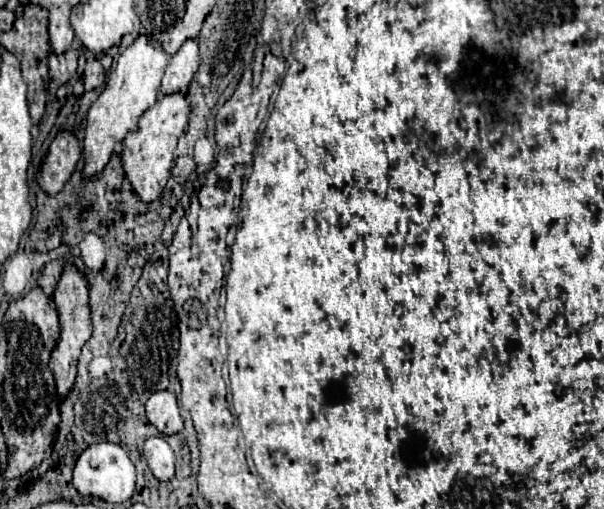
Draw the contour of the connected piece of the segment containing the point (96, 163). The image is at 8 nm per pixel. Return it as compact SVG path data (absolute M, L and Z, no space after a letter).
M139 35L121 55L117 61L117 67L109 73L105 91L99 95L99 99L91 105L87 113L87 125L85 125L85 175L99 173L107 163L111 153L115 151L115 145L125 137L125 133L137 129L137 121L145 109L153 107L159 95L159 85L163 71L169 63L171 55L163 51L159 41L153 41L147 35Z

